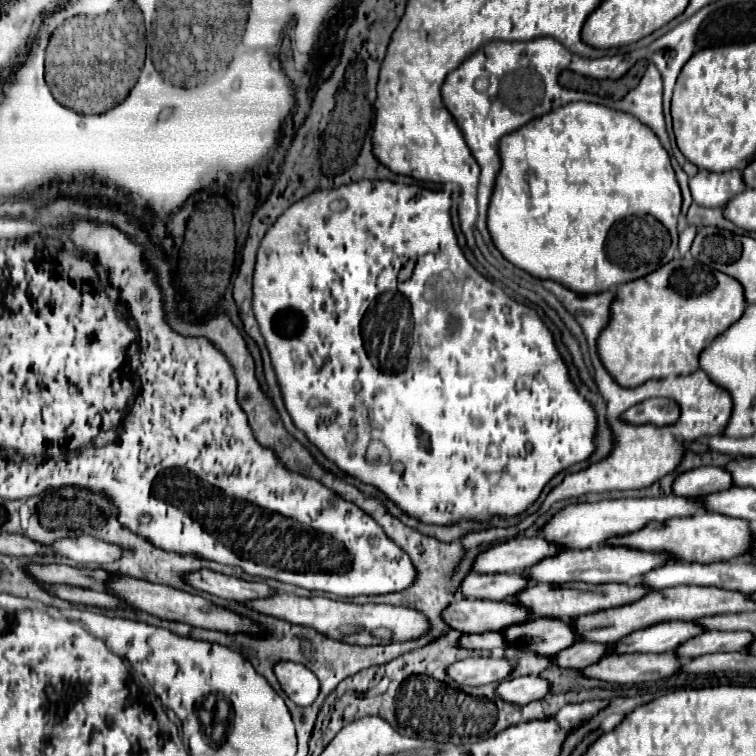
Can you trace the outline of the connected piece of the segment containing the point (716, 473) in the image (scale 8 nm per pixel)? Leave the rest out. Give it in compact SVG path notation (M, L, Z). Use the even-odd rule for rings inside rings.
M702 466L688 472L682 472L672 482L674 496L706 496L712 492L728 490L732 486L732 478L724 468Z

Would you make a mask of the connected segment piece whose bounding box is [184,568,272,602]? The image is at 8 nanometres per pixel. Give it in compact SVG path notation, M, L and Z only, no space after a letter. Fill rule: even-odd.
M196 570L190 574L184 574L184 582L192 586L194 590L208 592L218 598L228 598L228 600L256 600L260 596L268 596L272 592L270 586L260 584L260 582L246 582L236 576L226 576L218 574L212 570Z

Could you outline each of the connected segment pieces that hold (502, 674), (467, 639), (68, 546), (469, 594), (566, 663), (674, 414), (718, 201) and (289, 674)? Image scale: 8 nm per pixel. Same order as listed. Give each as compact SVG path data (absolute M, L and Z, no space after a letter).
M464 658L446 668L448 678L464 686L502 682L510 672L512 664L506 658Z
M482 632L482 634L464 634L458 642L468 650L492 650L492 648L508 648L508 642L502 640L500 632Z
M68 536L58 538L50 544L50 548L72 562L78 564L106 564L120 558L120 548L108 544L94 536Z
M470 572L460 584L460 592L464 598L512 602L516 598L516 594L524 590L524 586L528 586L528 582L524 582L520 574L478 574L478 572Z
M574 642L570 648L560 650L554 654L550 660L558 668L586 668L588 664L594 664L606 654L606 644L584 644L584 642Z
M652 398L640 402L638 406L632 406L620 418L630 424L652 422L656 426L668 426L674 424L674 420L678 418L678 404L668 398Z
M698 170L698 174L690 180L690 192L698 206L706 208L720 208L724 206L732 196L740 194L744 190L744 180L740 180L742 172L708 172Z
M280 660L274 666L274 674L276 674L282 690L286 692L286 696L292 702L296 702L300 706L308 706L316 700L318 678L304 664Z

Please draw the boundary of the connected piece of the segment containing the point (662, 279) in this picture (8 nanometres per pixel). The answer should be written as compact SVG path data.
M684 258L670 260L660 266L656 272L650 272L646 278L632 280L618 286L612 300L612 314L608 326L598 336L598 354L612 378L620 382L622 388L640 386L642 382L678 376L698 370L700 352L724 330L728 330L744 314L744 290L742 284L718 270L696 270Z

